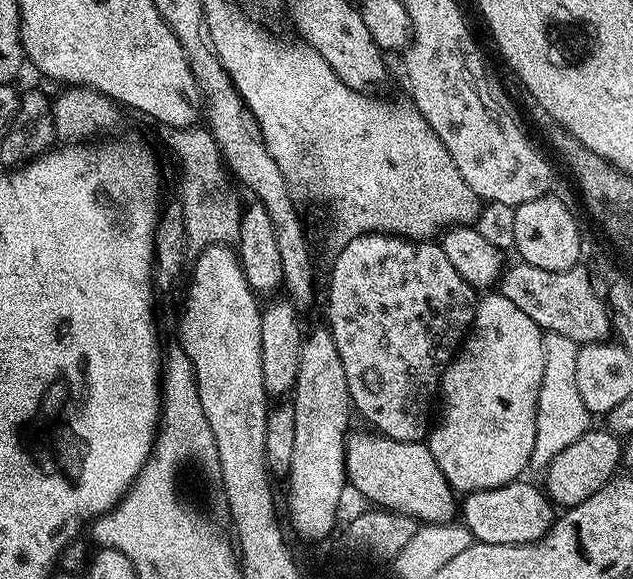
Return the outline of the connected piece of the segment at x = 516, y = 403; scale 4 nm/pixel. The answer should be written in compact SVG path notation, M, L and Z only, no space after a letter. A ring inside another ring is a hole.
M499 293L485 295L488 296L485 299L483 296L476 304L476 316L472 322L472 330L468 332L460 350L456 353L456 358L449 363L448 368L445 369L444 375L440 379L438 395L442 403L444 399L444 412L441 415L439 412L438 418L435 420L426 440L434 461L438 461L438 469L442 469L446 481L451 485L453 491L457 493L498 489L507 483L517 482L523 476L520 474L526 469L529 470L532 454L534 453L536 406L538 405L538 393L542 385L542 369L544 368L544 332L541 331L538 325L534 325L534 321L530 321L530 317L526 317L526 313L522 313L522 309L518 309L518 305L514 305L514 301L506 301L506 297Z

